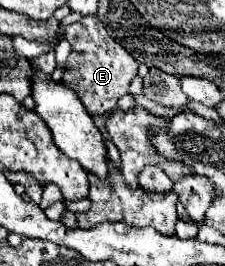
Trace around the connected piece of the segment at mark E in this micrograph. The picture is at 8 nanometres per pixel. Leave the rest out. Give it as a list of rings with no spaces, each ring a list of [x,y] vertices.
[[[87,16],[81,18],[81,22],[69,24],[65,28],[65,40],[71,44],[71,54],[65,62],[63,84],[75,90],[91,116],[115,110],[117,100],[127,94],[131,80],[137,76],[135,58],[107,34],[97,16]]]

